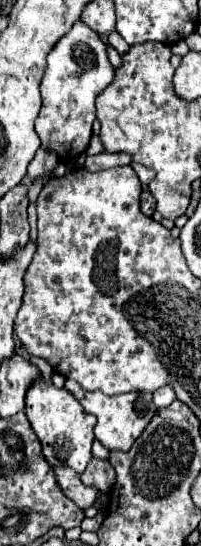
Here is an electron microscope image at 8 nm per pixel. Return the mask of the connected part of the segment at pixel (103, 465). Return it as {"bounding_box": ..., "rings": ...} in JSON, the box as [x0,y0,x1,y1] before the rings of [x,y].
{"bounding_box":[80,457,116,493],"rings":[[[92,457],[90,459],[90,465],[86,467],[86,471],[80,475],[82,483],[84,485],[94,485],[98,491],[106,493],[114,481],[116,481],[116,473],[114,473],[114,467],[106,461],[106,459],[96,459]]]}

